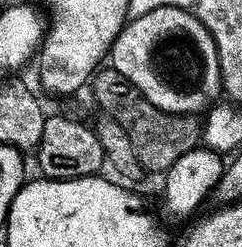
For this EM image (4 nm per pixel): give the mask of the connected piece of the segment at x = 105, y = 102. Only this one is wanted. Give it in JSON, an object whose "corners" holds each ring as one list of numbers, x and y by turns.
{"corners":[[112,69,100,70,94,76,95,99,99,102,102,114,106,118,117,121,125,133,129,133,129,141,133,141,133,149,137,149,139,160,148,172,169,172,177,161,187,153,198,148,203,139,204,124,194,115,171,115,157,109,119,72]]}

